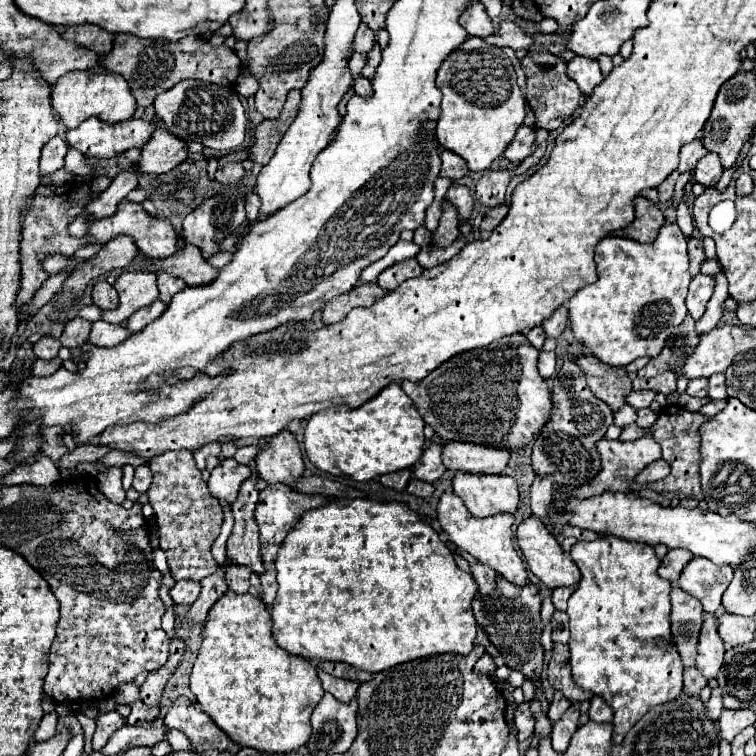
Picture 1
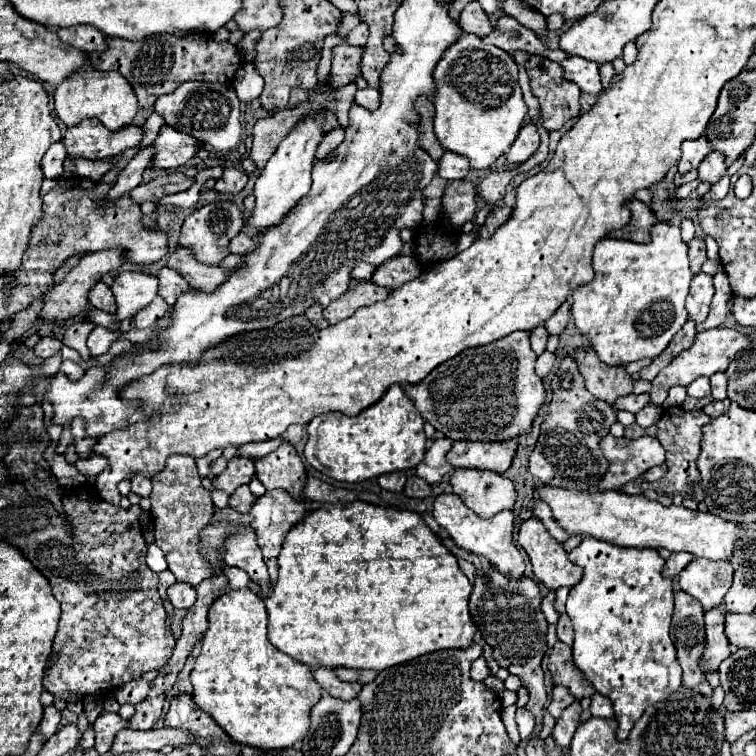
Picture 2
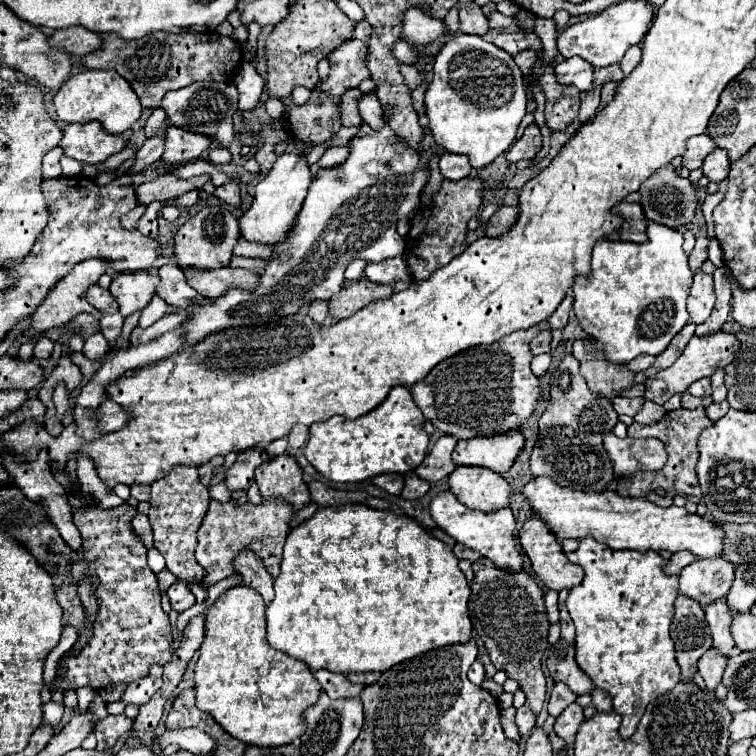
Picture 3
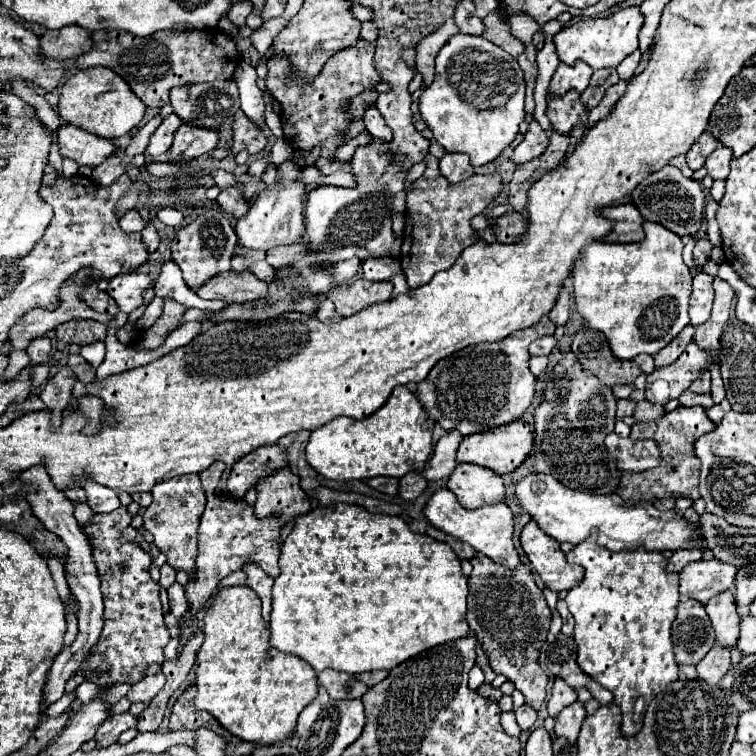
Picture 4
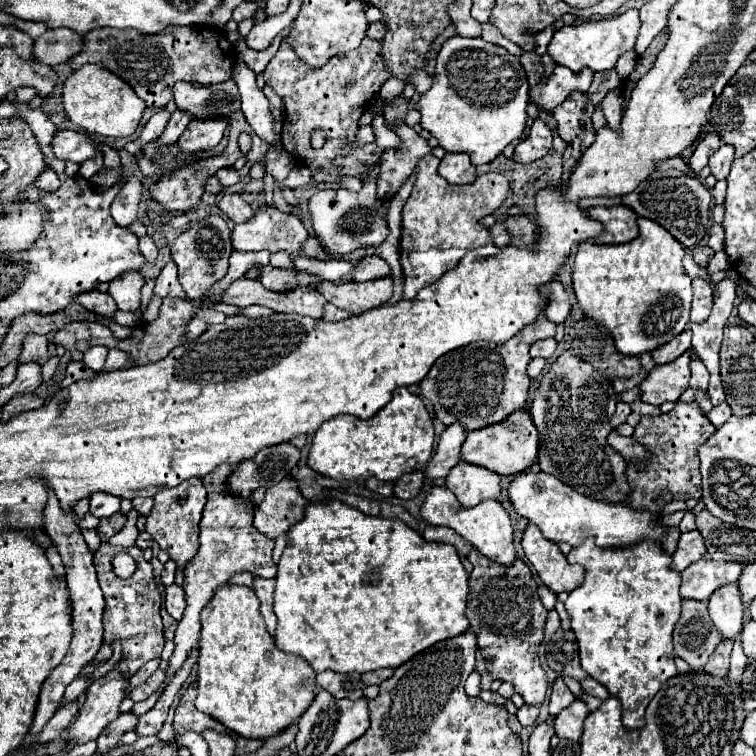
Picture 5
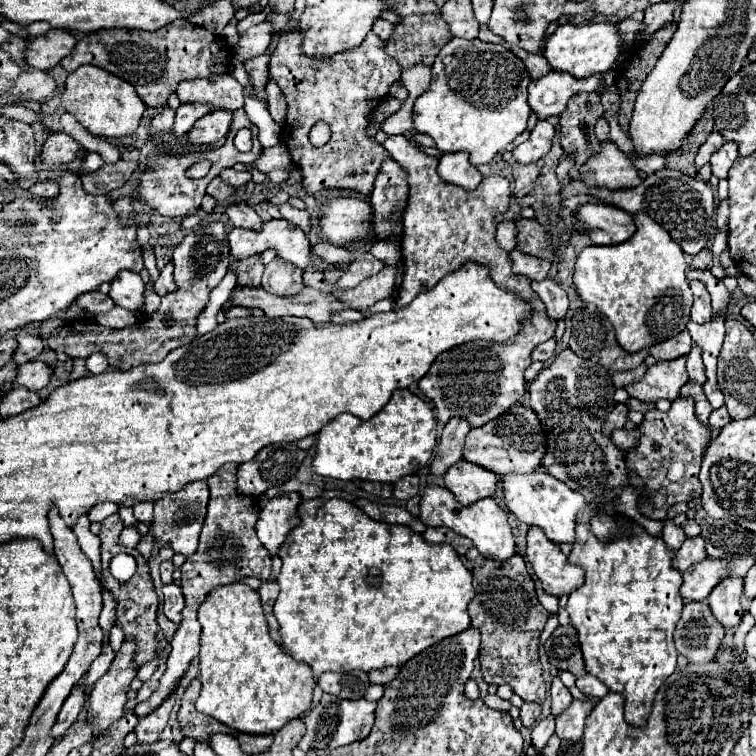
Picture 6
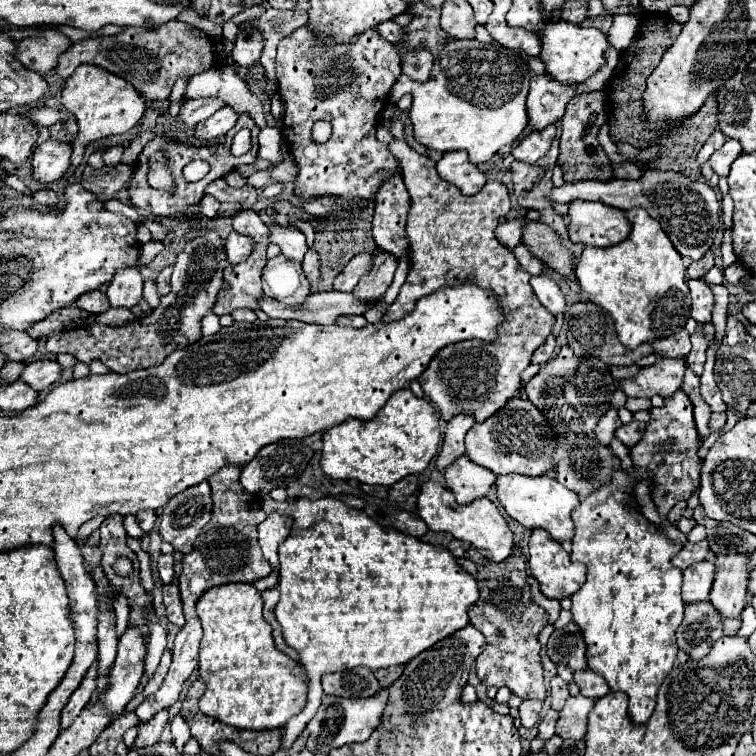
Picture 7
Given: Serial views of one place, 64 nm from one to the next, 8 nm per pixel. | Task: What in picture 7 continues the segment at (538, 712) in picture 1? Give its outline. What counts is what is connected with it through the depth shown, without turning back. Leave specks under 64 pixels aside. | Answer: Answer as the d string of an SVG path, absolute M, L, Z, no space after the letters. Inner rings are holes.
M470 546L464 558L470 558L478 568L476 582L480 588L480 598L470 608L470 624L486 638L484 652L476 660L478 678L486 686L508 686L522 700L544 700L546 688L542 678L538 634L548 624L548 614L530 598L526 560L520 552L516 552L496 564L482 556L478 556L480 560L474 560L474 552L476 550Z

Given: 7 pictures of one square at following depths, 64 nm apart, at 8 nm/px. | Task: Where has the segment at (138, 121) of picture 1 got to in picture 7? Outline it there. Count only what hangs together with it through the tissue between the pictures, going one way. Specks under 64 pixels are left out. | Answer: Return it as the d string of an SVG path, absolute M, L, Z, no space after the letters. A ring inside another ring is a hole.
M46 140L34 150L32 156L32 174L40 182L52 182L60 178L68 166L72 156L72 142L70 140Z

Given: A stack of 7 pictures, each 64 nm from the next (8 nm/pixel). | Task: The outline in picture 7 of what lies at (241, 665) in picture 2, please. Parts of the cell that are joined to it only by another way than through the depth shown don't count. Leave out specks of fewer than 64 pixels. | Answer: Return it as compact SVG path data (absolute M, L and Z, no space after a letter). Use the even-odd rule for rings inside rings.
M222 584L202 594L196 604L198 618L204 628L200 642L200 678L206 682L206 690L198 702L200 712L212 716L228 726L244 730L274 730L282 728L290 718L304 710L308 702L310 680L302 664L286 656L274 646L272 628L262 618L262 598L252 584Z

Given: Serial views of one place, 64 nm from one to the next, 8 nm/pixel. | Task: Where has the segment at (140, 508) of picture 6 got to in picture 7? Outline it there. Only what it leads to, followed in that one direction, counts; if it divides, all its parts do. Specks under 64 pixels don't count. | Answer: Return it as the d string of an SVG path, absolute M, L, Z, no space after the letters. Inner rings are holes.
M136 512L136 518L138 518L140 528L144 532L150 532L152 526L154 526L154 522L156 522L156 514L154 512Z

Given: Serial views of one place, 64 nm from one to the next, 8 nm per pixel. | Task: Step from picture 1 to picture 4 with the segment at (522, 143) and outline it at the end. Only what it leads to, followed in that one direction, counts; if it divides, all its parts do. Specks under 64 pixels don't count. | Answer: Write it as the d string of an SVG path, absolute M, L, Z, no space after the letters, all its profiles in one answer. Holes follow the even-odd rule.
M532 120L526 134L524 134L524 140L512 150L510 160L516 164L530 162L532 158L538 158L540 154L544 154L546 146L548 146L546 132L540 128L540 124L536 120Z

